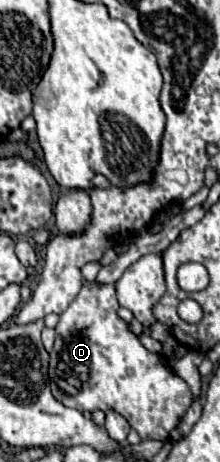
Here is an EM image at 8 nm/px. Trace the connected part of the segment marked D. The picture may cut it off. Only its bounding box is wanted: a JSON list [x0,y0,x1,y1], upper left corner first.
[50,281,192,441]

